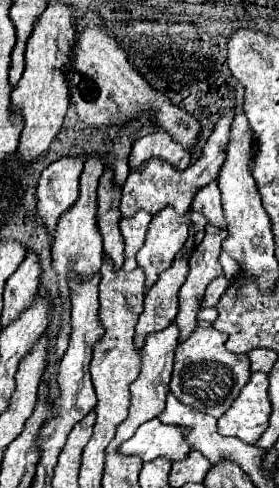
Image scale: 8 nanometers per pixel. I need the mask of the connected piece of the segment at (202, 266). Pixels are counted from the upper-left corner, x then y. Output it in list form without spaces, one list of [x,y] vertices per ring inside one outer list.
[[[215,226],[205,228],[203,242],[193,250],[189,258],[189,274],[185,284],[179,290],[179,336],[187,338],[187,334],[197,326],[197,312],[199,312],[199,298],[203,296],[207,284],[221,274],[219,266],[219,252],[221,244],[227,238],[227,230],[219,230]]]

